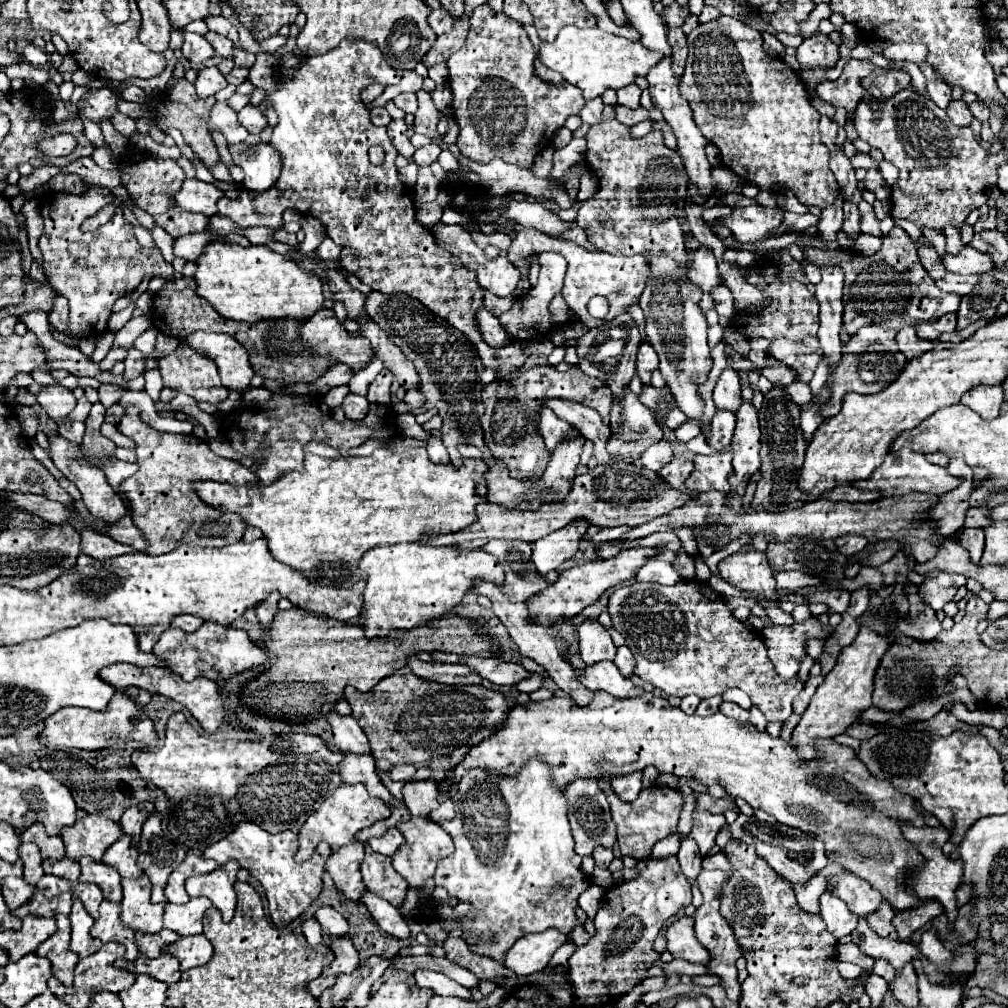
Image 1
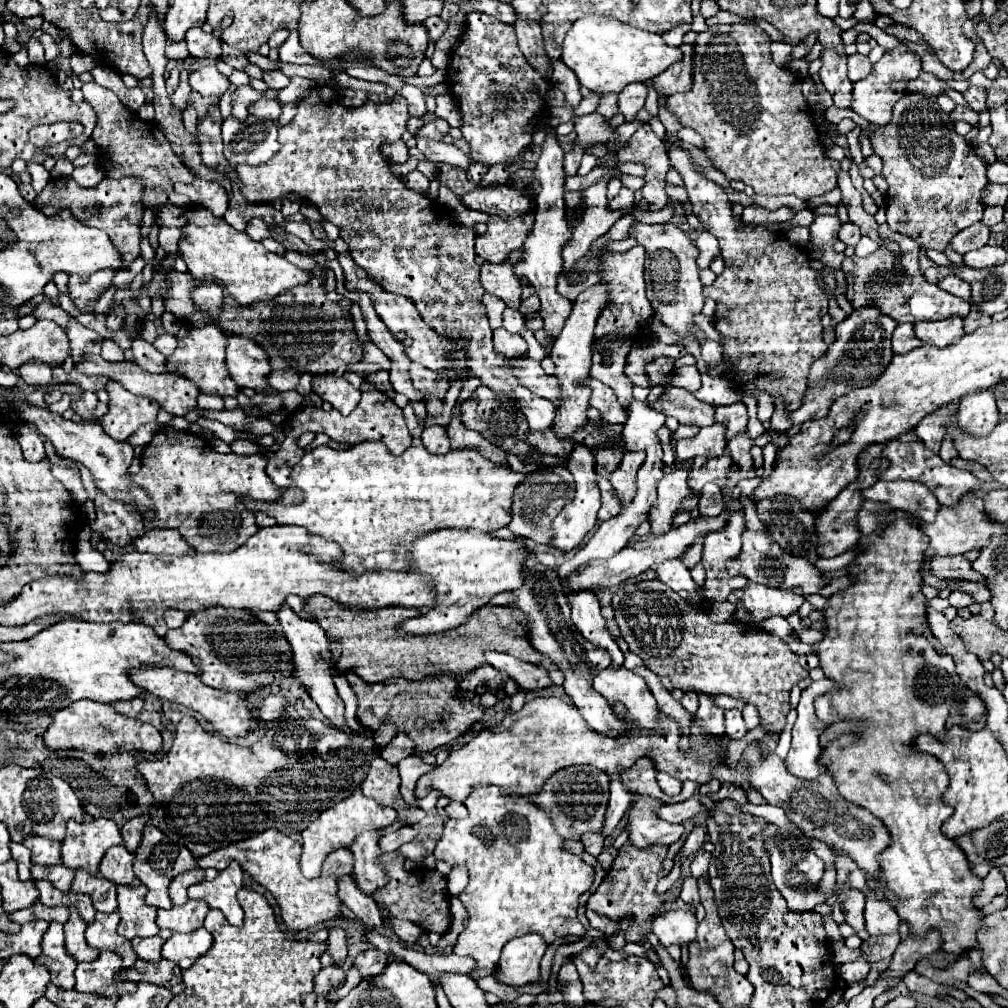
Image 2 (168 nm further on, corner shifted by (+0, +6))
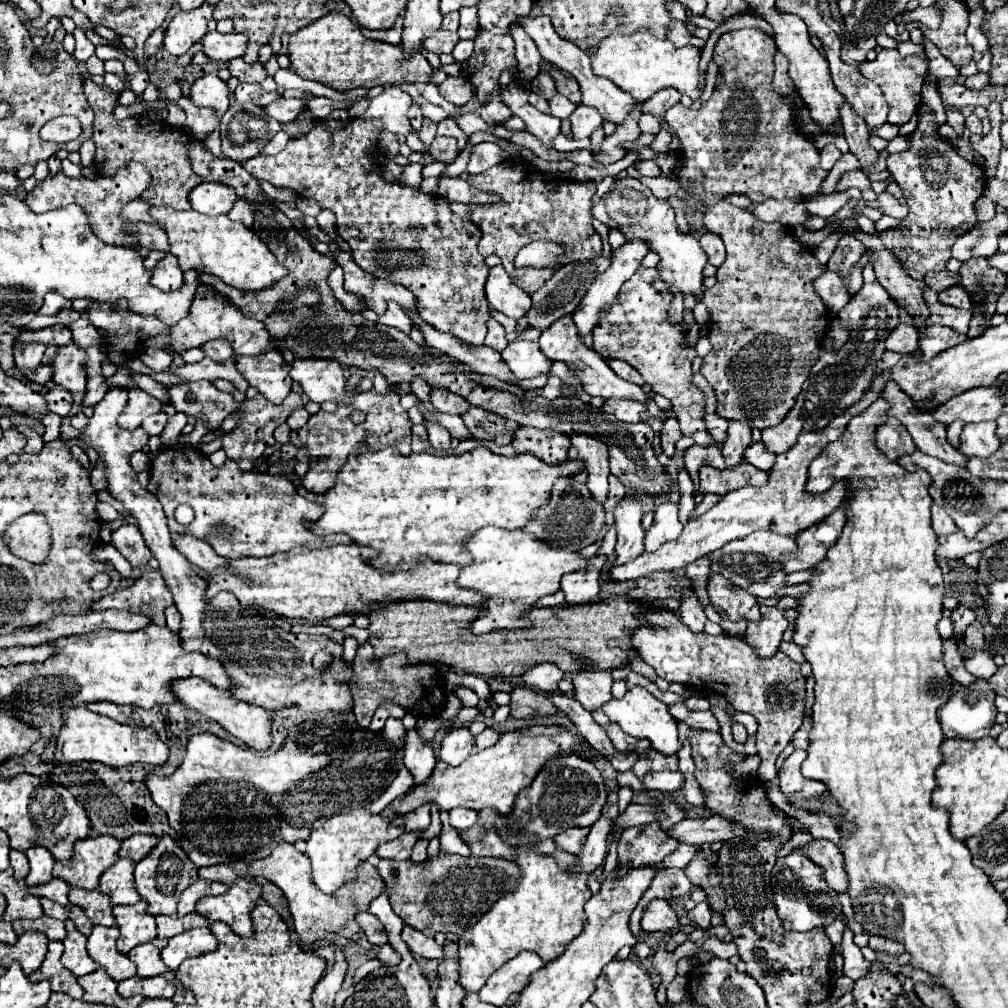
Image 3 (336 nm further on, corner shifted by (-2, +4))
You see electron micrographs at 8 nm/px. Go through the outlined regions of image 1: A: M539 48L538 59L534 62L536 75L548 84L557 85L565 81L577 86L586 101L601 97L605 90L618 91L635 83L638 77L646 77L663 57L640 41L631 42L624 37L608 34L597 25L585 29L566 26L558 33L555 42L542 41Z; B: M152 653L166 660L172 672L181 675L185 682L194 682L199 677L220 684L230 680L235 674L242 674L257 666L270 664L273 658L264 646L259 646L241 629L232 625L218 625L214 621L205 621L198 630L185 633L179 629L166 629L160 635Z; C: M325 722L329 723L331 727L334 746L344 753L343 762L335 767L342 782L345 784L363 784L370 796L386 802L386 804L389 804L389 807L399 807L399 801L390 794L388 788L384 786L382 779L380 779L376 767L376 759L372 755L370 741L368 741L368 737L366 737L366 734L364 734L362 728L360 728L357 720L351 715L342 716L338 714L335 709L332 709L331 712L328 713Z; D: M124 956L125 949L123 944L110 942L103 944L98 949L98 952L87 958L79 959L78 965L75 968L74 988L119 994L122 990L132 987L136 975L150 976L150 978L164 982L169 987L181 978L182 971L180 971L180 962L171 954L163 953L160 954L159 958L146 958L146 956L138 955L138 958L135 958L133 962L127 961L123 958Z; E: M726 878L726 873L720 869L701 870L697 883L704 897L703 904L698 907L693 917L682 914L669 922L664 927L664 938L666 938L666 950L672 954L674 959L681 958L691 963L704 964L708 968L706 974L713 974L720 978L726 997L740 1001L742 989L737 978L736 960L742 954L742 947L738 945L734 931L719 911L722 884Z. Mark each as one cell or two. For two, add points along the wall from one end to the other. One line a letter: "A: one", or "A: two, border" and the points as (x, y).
A: two, border (538, 60), (547, 67), (557, 71), (564, 80)
B: one
C: two, border (344, 754), (350, 752), (371, 755)
D: two, border (122, 957), (114, 964), (118, 968), (126, 969), (135, 975)
E: two, border (693, 917), (695, 938), (709, 954), (706, 964)

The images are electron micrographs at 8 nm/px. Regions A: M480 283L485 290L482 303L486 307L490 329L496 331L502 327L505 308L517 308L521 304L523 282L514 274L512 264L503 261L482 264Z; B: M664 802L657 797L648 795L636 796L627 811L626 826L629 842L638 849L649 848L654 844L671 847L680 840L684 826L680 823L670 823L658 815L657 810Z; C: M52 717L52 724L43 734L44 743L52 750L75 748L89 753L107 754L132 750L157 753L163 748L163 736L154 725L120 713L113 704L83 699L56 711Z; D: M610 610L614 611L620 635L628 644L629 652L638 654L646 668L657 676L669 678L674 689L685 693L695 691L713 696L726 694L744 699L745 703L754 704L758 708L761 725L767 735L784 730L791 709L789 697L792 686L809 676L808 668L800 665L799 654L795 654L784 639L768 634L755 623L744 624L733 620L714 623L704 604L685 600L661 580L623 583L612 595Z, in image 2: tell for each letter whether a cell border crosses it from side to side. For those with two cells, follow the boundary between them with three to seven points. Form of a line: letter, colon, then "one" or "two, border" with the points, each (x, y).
A: two, border (485, 293), (497, 295), (507, 305)
B: one
C: one
D: one

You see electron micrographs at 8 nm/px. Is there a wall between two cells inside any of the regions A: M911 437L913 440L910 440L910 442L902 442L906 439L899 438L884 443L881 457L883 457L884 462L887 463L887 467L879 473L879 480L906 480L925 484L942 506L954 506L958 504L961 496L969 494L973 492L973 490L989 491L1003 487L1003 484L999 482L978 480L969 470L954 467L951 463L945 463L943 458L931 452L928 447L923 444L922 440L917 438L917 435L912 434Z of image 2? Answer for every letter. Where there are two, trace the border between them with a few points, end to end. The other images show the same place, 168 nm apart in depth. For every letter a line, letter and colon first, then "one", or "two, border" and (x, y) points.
A: one

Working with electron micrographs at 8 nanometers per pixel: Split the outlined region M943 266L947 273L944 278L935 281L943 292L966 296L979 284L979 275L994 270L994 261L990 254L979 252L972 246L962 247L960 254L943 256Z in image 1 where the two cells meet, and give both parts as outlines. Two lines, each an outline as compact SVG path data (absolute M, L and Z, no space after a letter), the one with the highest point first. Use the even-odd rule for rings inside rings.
M972 246L962 247L960 254L943 256L943 266L947 272L962 275L981 275L994 270L994 261L990 254L979 252Z
M947 272L944 278L935 281L938 289L943 292L966 296L972 289L979 284L979 275L962 275L954 272Z

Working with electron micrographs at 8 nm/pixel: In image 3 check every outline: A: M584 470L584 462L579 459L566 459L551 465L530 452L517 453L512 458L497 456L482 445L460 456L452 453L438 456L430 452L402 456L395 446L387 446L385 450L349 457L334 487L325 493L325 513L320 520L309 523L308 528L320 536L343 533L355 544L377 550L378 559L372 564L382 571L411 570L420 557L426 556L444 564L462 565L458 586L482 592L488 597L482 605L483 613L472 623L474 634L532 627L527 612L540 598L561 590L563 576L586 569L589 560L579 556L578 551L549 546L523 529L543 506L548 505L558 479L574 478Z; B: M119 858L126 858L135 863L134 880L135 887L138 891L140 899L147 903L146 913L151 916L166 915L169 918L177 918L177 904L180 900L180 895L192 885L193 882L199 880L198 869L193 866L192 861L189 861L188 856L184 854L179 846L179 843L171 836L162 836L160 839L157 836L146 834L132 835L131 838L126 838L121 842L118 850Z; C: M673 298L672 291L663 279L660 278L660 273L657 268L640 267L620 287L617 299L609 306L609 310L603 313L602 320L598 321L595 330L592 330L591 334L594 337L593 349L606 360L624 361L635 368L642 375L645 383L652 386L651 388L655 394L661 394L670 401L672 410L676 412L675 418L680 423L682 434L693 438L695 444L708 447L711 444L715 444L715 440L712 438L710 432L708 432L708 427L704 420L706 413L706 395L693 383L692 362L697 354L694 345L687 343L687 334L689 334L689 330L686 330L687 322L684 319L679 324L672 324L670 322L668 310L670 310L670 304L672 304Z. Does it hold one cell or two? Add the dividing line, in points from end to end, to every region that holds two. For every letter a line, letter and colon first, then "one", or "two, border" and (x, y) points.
A: two, border (522, 529), (507, 529), (491, 524), (478, 529), (464, 543), (472, 560), (463, 566)
B: two, border (159, 839), (150, 852), (135, 863)
C: one

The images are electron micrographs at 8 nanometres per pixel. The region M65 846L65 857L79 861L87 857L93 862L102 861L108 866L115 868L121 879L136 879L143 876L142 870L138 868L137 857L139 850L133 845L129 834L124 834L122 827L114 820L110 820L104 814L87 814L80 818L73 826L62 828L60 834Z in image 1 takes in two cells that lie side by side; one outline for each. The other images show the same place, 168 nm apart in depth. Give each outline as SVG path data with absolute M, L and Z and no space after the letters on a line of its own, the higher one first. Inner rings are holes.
M87 814L73 826L61 830L65 846L65 857L79 861L87 857L93 862L100 862L104 853L112 844L122 838L122 827L104 814Z
M124 834L118 842L106 850L101 861L115 868L121 879L136 879L143 876L142 870L137 865L138 853L139 850L133 845L130 835Z

